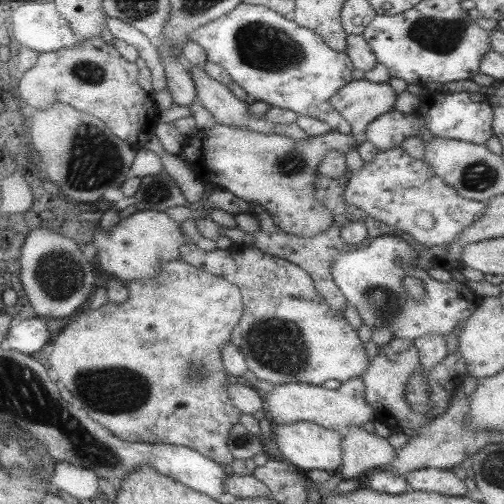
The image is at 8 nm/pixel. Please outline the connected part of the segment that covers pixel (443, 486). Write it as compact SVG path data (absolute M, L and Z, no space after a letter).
M418 469L407 473L404 477L412 491L423 490L452 497L469 494L464 480L456 476L456 473L450 469Z

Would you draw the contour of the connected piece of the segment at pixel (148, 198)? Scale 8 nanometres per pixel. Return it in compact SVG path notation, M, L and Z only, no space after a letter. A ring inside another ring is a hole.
M163 167L151 171L152 178L144 178L142 186L134 195L138 211L166 211L172 206L188 206L188 200L168 172Z

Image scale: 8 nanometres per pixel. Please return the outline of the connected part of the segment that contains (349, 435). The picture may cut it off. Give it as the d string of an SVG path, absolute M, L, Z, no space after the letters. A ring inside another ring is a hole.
M351 426L343 433L343 463L337 472L343 479L362 478L366 473L390 464L397 450L388 439Z

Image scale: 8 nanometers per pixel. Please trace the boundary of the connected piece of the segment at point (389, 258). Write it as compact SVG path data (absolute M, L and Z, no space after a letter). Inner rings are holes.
M384 235L375 238L367 247L358 247L339 255L331 262L332 278L356 308L364 324L378 326L382 322L390 324L394 337L402 337L412 341L419 336L436 333L448 336L453 328L466 320L483 302L483 298L472 291L467 282L441 282L419 266L402 267L400 258L414 258L416 251L404 237ZM414 277L425 282L426 295L416 301L403 289L402 279Z

